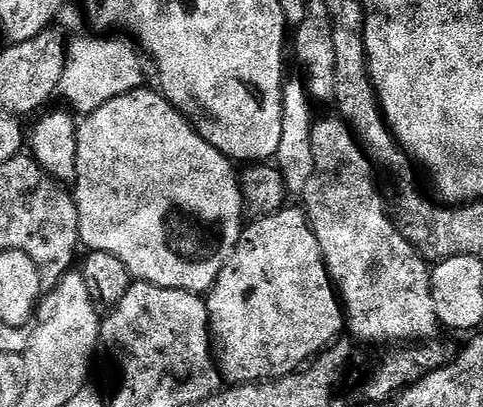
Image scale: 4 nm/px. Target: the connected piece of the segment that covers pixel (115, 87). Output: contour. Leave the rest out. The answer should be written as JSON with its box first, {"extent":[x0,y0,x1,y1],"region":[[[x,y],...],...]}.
{"extent":[58,33,144,116],"region":[[[103,33],[90,34],[79,35],[72,43],[70,40],[66,44],[67,60],[58,89],[58,94],[64,95],[76,112],[83,111],[84,116],[101,109],[101,105],[113,101],[113,97],[121,97],[144,86],[143,63],[139,60],[140,52],[130,38],[107,39],[111,37]]]}

